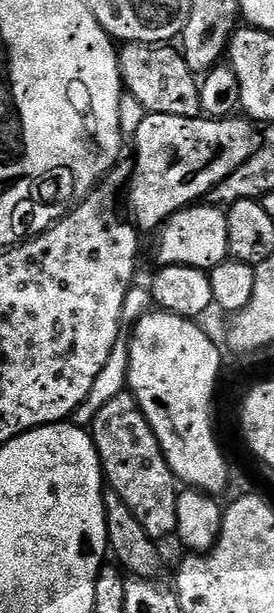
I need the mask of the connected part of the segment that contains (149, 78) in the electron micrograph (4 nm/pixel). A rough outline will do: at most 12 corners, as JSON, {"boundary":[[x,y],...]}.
{"boundary":[[129,42],[126,93],[146,113],[198,118],[200,79],[182,49]]}

